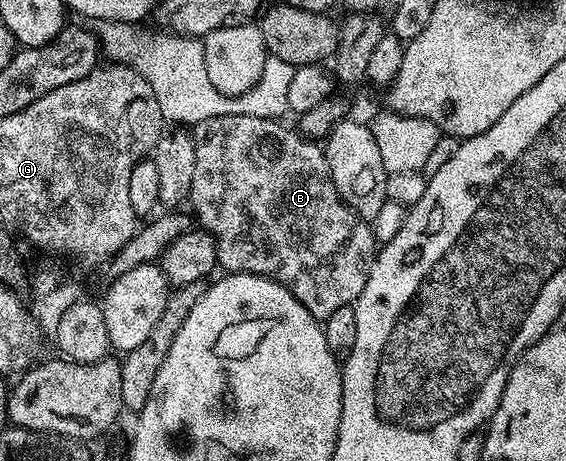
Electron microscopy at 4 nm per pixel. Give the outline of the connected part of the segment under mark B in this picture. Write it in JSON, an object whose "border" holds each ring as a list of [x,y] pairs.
{"border":[[[220,116],[207,118],[192,125],[191,135],[195,142],[195,179],[191,182],[189,200],[193,204],[192,215],[197,215],[196,223],[210,232],[217,243],[217,263],[226,273],[246,272],[256,276],[266,276],[269,280],[279,282],[310,312],[317,321],[324,322],[339,310],[339,306],[353,304],[363,294],[363,286],[367,286],[367,278],[371,274],[371,266],[377,259],[379,245],[373,237],[370,221],[361,219],[353,209],[345,205],[341,195],[335,190],[333,179],[329,173],[329,164],[320,143],[301,135],[300,131],[284,128],[280,119],[247,118],[246,116]]]}

